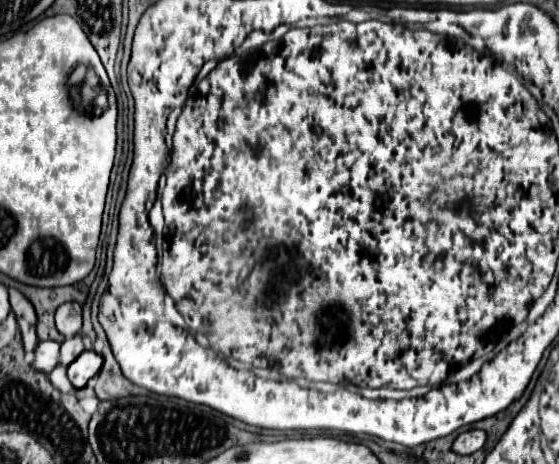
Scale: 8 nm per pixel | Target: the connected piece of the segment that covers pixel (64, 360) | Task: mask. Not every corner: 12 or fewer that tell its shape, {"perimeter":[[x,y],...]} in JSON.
{"perimeter":[[81,336],[65,340],[59,348],[59,366],[69,366],[81,352]]}

